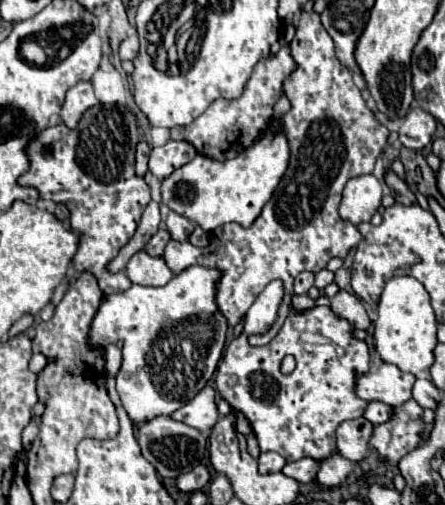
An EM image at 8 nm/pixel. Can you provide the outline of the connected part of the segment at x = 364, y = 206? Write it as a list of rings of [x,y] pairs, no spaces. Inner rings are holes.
[[[359,175],[347,181],[343,189],[343,199],[339,205],[339,215],[343,221],[359,225],[369,221],[377,207],[381,205],[383,187],[373,175]]]

